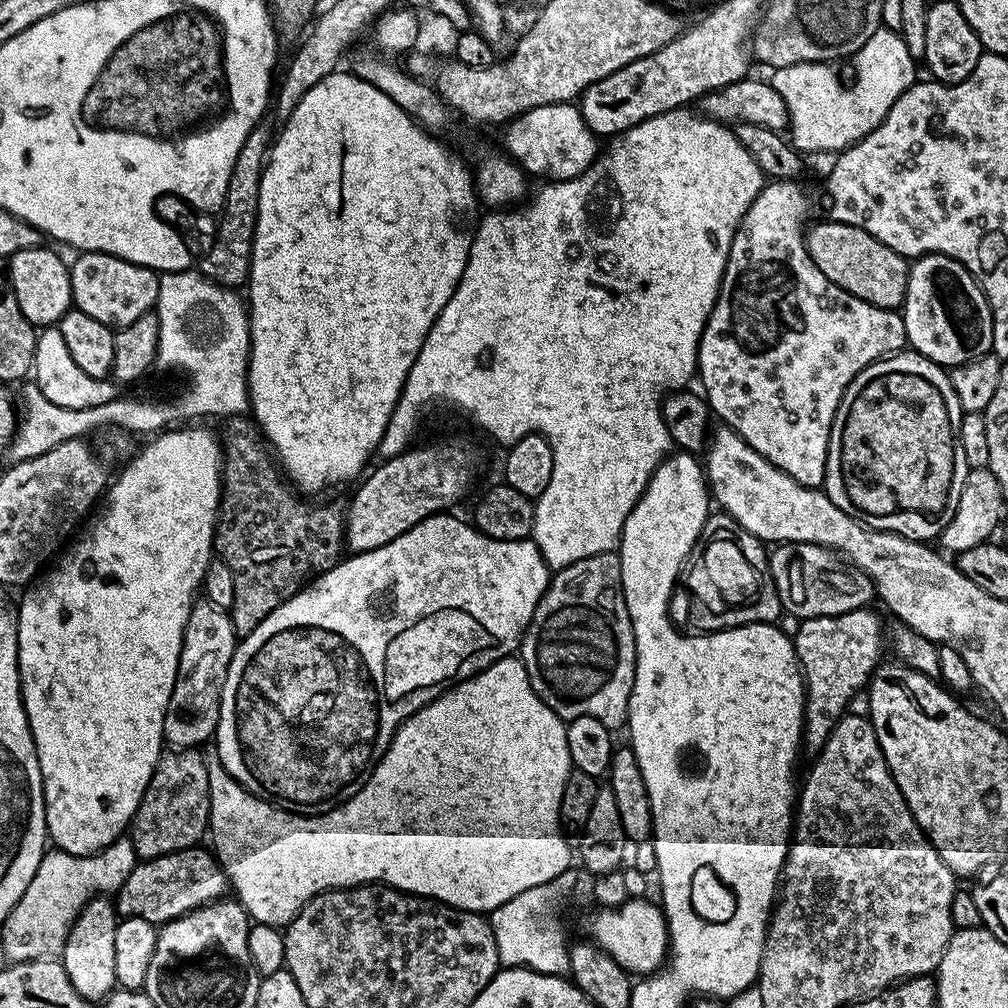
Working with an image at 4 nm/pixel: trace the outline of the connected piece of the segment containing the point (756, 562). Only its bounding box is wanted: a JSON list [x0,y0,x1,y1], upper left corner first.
[682,515,782,634]

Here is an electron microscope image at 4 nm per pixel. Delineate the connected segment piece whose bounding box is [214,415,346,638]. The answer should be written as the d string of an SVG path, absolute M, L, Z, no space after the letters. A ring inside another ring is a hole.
M247 415L230 416L223 424L224 429L218 432L222 449L222 483L220 511L214 525L214 552L234 574L234 602L230 615L237 637L243 638L249 636L271 612L278 610L278 606L299 594L301 588L341 559L340 548L342 552L345 547L346 512L341 505L339 508L336 504L307 504L304 501L307 499L298 498L274 463L273 453L255 420Z

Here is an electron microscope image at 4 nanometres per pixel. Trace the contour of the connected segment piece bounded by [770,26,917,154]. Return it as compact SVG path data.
M881 26L877 32L851 57L852 85L847 88L840 81L831 63L795 64L789 68L777 68L771 73L774 90L788 107L790 140L801 153L839 153L862 137L870 134L886 118L890 106L898 102L900 95L917 79L917 61L910 54L899 32L891 32Z

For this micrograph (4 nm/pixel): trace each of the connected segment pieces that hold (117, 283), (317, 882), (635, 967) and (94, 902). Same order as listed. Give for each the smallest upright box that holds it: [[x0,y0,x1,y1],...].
[[68,252,160,330],[207,662,574,928],[591,898,670,978],[62,898,118,1002]]

